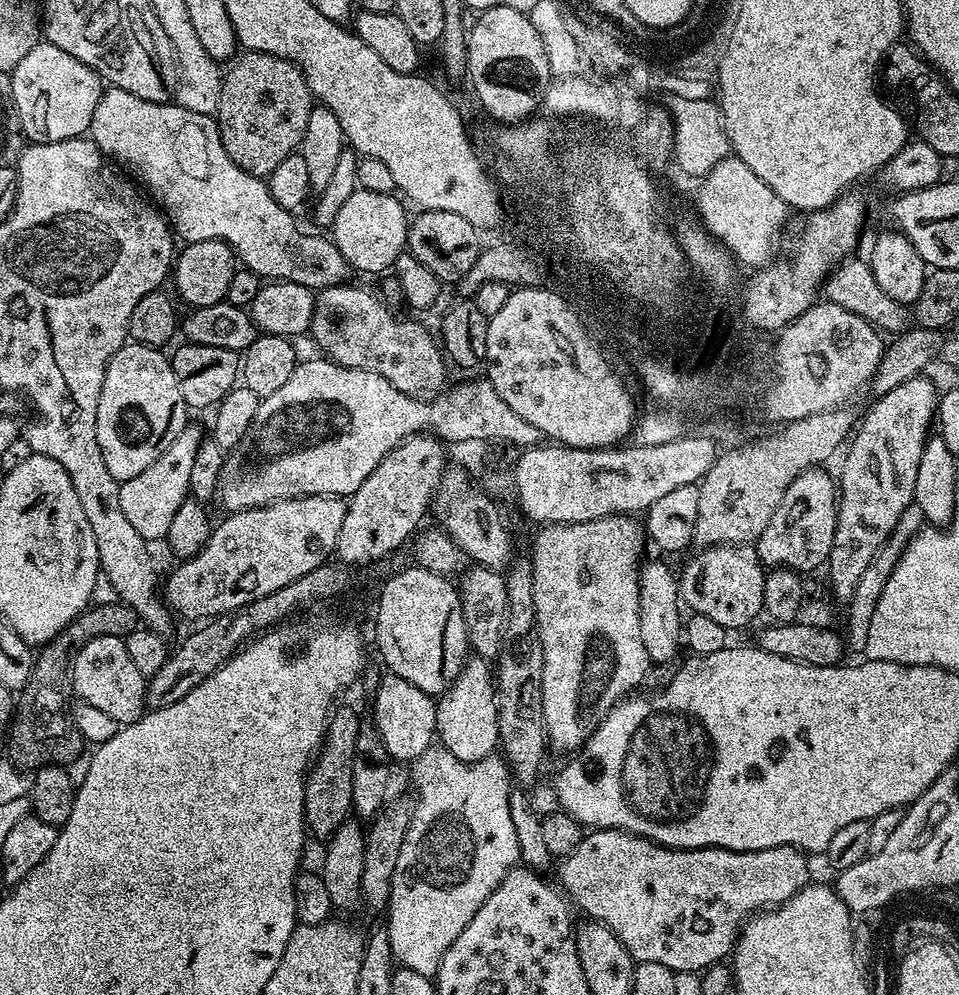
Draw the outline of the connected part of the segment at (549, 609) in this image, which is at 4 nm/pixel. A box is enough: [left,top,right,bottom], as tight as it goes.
[530,515,650,754]

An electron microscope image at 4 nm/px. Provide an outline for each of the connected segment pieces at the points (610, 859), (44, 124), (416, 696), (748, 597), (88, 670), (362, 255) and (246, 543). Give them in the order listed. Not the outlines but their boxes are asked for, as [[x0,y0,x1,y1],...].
[[559,828,809,974],[10,42,102,143],[374,674,437,762],[678,544,766,630],[72,636,146,726],[330,187,410,272],[162,496,347,622]]

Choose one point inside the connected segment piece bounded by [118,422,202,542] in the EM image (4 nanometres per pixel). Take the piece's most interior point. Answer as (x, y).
(150, 500)

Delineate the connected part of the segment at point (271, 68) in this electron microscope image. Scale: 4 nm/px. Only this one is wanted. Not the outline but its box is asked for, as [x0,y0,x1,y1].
[214,51,314,178]

